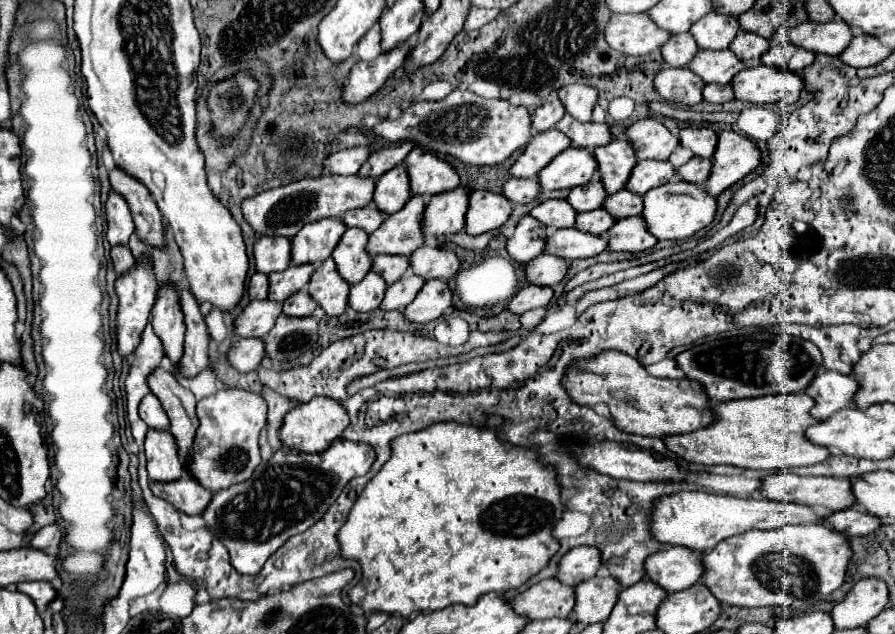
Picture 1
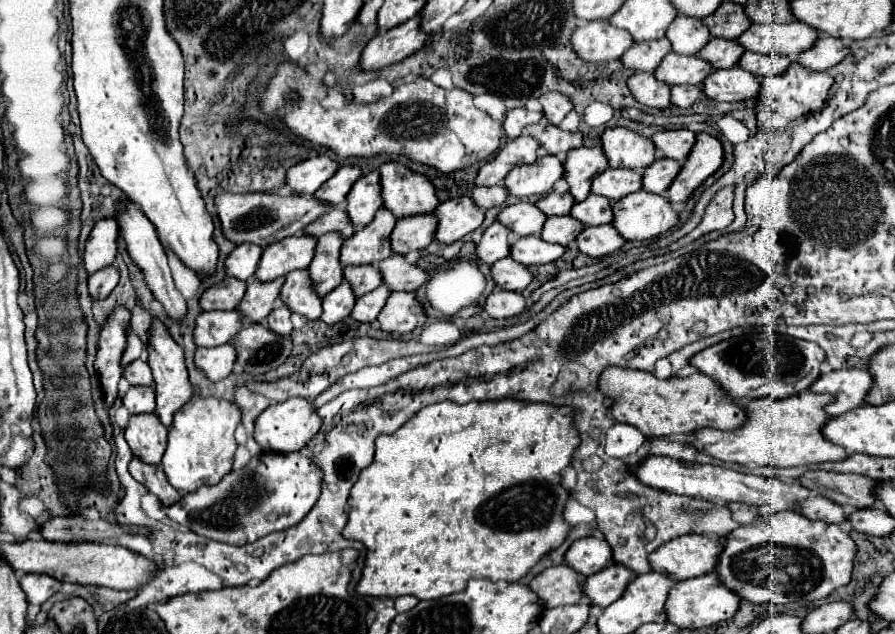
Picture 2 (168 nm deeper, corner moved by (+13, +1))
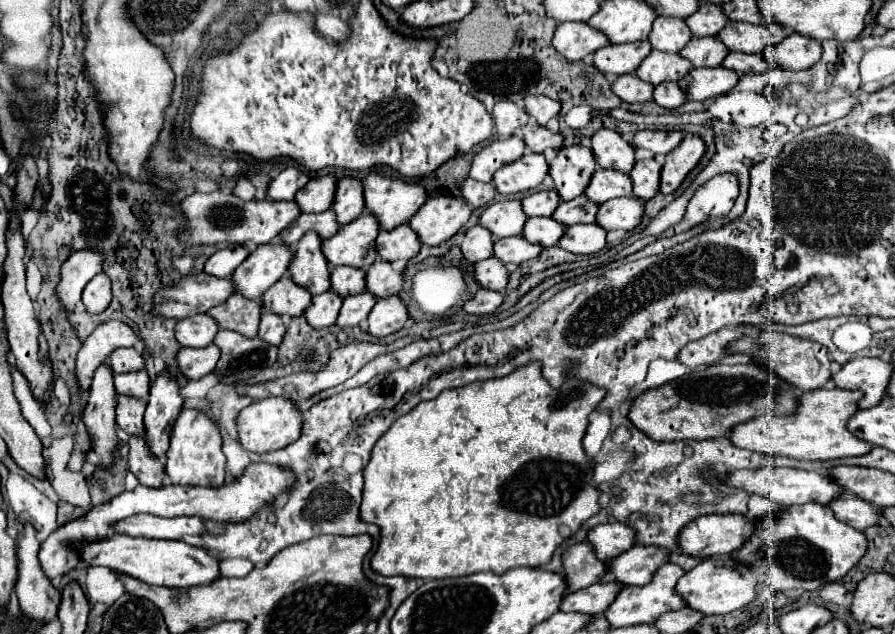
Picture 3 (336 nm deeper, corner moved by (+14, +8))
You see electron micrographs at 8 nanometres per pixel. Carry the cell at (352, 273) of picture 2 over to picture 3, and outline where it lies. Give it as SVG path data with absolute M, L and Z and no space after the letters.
M335 266L331 270L331 290L335 290L339 296L351 296L361 294L365 290L365 270L353 268L353 266Z

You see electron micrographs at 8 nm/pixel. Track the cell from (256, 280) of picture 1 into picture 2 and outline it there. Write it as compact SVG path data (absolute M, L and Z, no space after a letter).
M224 277L220 283L208 287L202 293L200 307L202 307L202 311L212 311L212 309L230 311L230 309L238 307L244 293L246 293L244 281L238 281L234 277Z

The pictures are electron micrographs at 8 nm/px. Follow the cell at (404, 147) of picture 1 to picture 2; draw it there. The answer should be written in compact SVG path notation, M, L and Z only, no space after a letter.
M340 167L332 179L328 179L312 197L322 201L322 203L328 203L332 207L340 205L346 201L346 195L350 191L350 187L354 185L354 181L360 177L360 169L358 167Z

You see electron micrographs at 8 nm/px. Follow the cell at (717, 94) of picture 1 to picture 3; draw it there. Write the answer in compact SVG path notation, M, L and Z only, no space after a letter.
M665 82L655 86L655 94L653 94L653 102L657 102L659 106L667 108L667 110L675 110L679 108L683 102L687 100L683 88L679 88L677 82Z

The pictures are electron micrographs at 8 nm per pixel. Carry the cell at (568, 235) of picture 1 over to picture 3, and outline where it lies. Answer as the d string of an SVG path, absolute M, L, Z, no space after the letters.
M509 236L509 238L495 240L493 256L499 258L503 264L521 264L525 260L537 258L541 250L543 250L541 244L531 244L523 236Z

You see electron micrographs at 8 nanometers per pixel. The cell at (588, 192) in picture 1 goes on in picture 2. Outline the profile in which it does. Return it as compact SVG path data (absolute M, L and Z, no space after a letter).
M550 193L550 195L546 195L544 199L536 201L534 205L536 205L544 215L548 215L548 217L568 215L568 213L570 213L570 207L574 205L574 199L572 199L572 195L568 195L568 193L562 193L562 195Z

